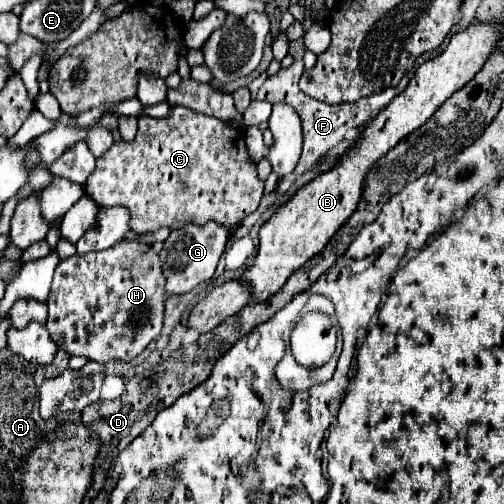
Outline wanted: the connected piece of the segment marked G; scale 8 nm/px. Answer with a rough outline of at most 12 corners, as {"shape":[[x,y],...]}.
{"shape":[[213,221],[171,231],[159,253],[165,291],[209,281],[229,231]]}

